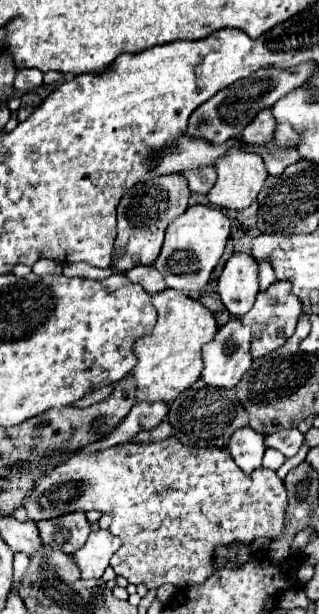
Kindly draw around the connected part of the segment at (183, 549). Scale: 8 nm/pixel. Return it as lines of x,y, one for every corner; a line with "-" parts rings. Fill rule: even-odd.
170,436
162,442
152,442
152,444
138,444
138,442
128,442
128,444
118,444
94,454
84,454
78,452
74,454
68,462
56,466
52,472
44,474
36,486
30,490
30,494
24,500
24,508
30,516
30,520
38,522
38,520
48,520
48,518
56,518
62,516
66,512
74,512
74,510
98,510
102,514
110,514
112,522
110,522
110,532
114,536
118,536
122,540
122,546
114,552
114,556
110,558
110,566
114,568
114,572
122,578
126,578
130,584
144,584
148,590
160,588
162,584
174,584
176,588
190,588
190,586
198,586
202,582
206,582
206,578
210,576
210,562
214,556
214,550
218,546
230,546
230,544
250,544
254,538
268,538
268,540
276,540
282,536
282,530
286,530
286,488
284,482
278,478
278,474
274,470
268,468
260,468
254,470
254,474
246,474
238,468
238,464
232,460
232,456
226,450
218,450
218,448
190,448
184,446
182,442
178,442
178,438

